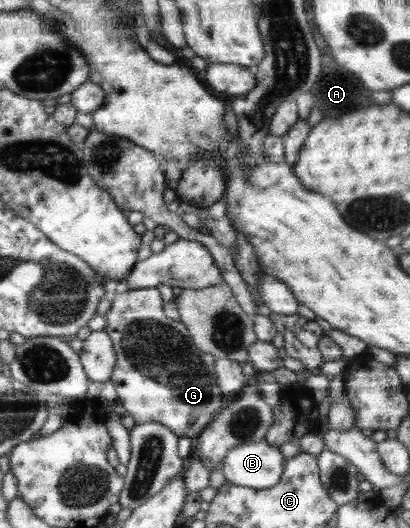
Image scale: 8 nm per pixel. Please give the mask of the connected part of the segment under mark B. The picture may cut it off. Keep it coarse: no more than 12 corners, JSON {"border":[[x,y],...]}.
{"border":[[265,440],[228,450],[218,467],[232,485],[266,489],[285,463]]}

